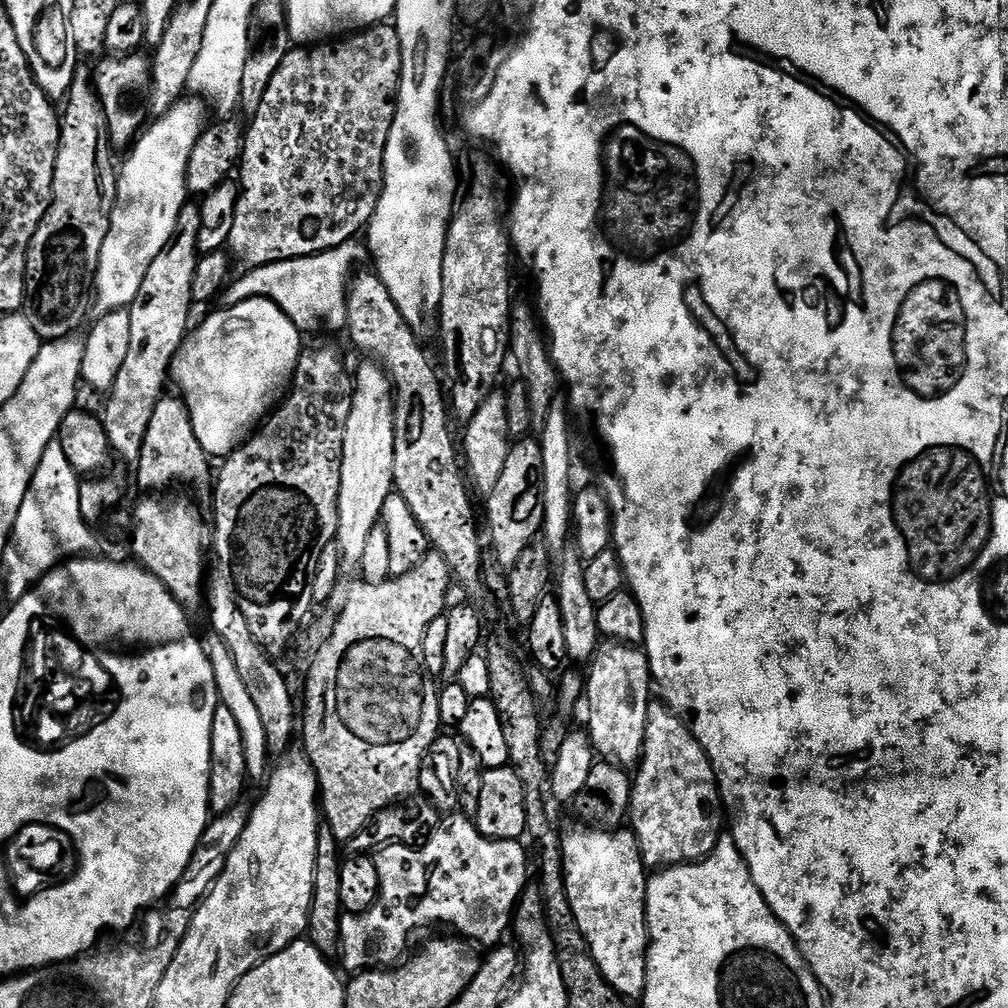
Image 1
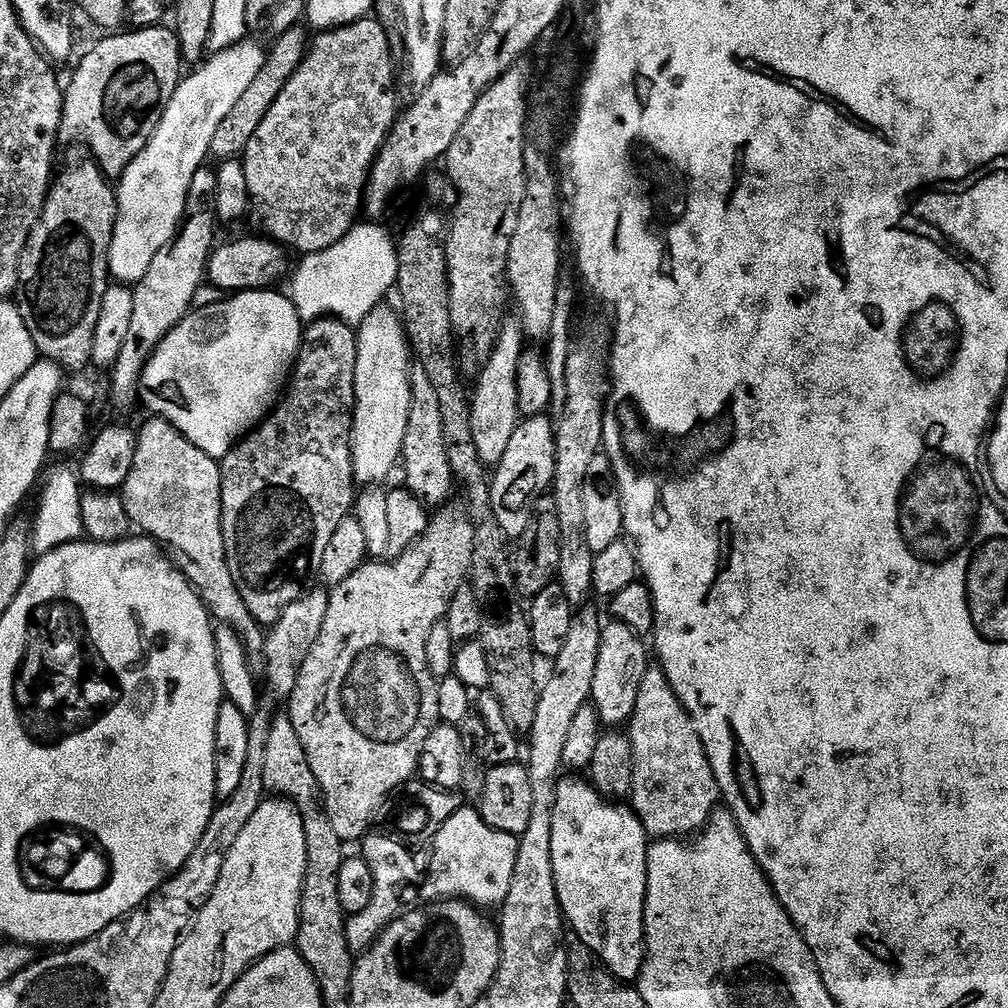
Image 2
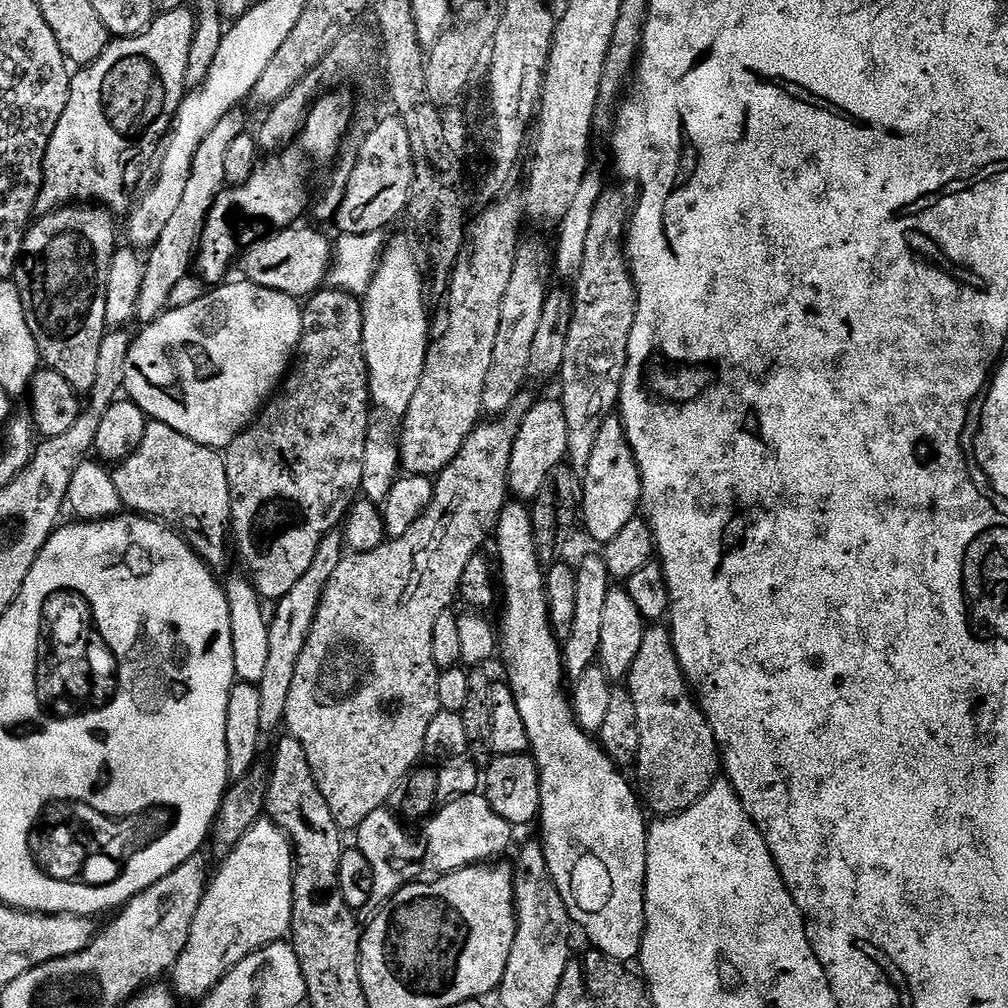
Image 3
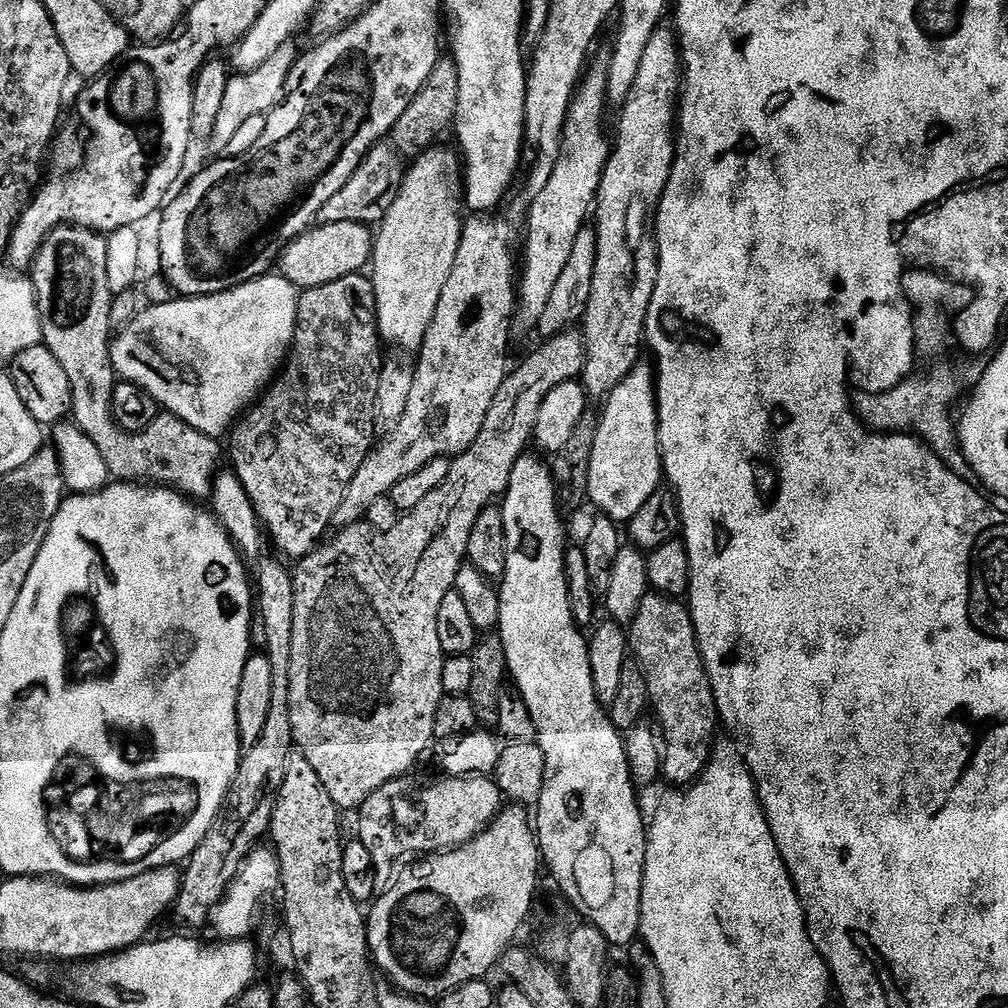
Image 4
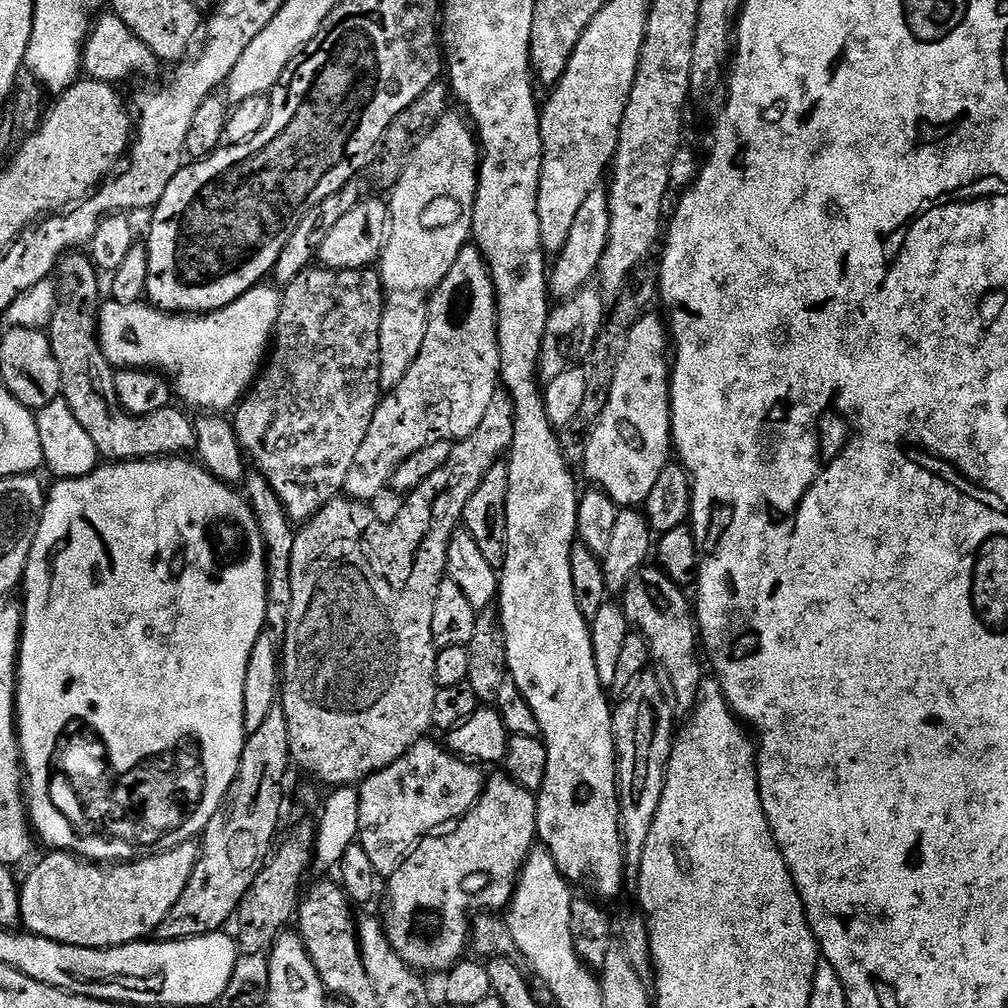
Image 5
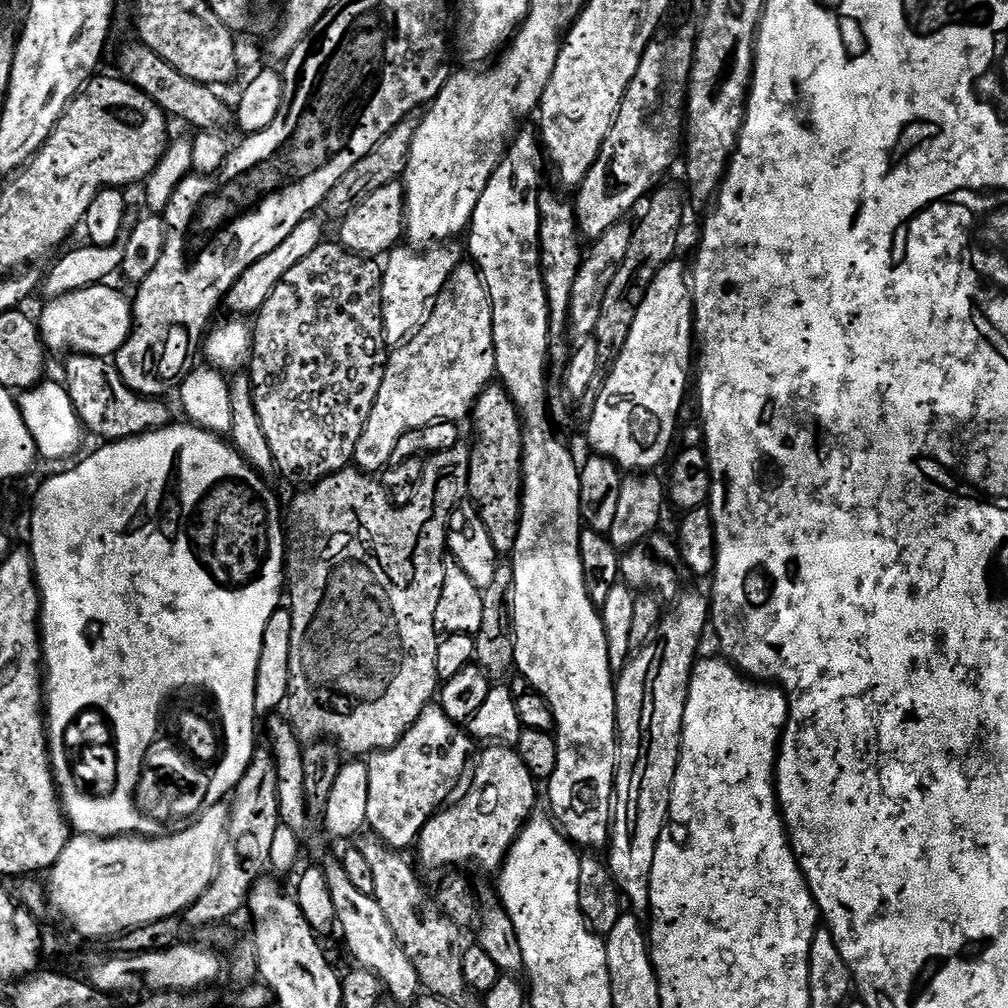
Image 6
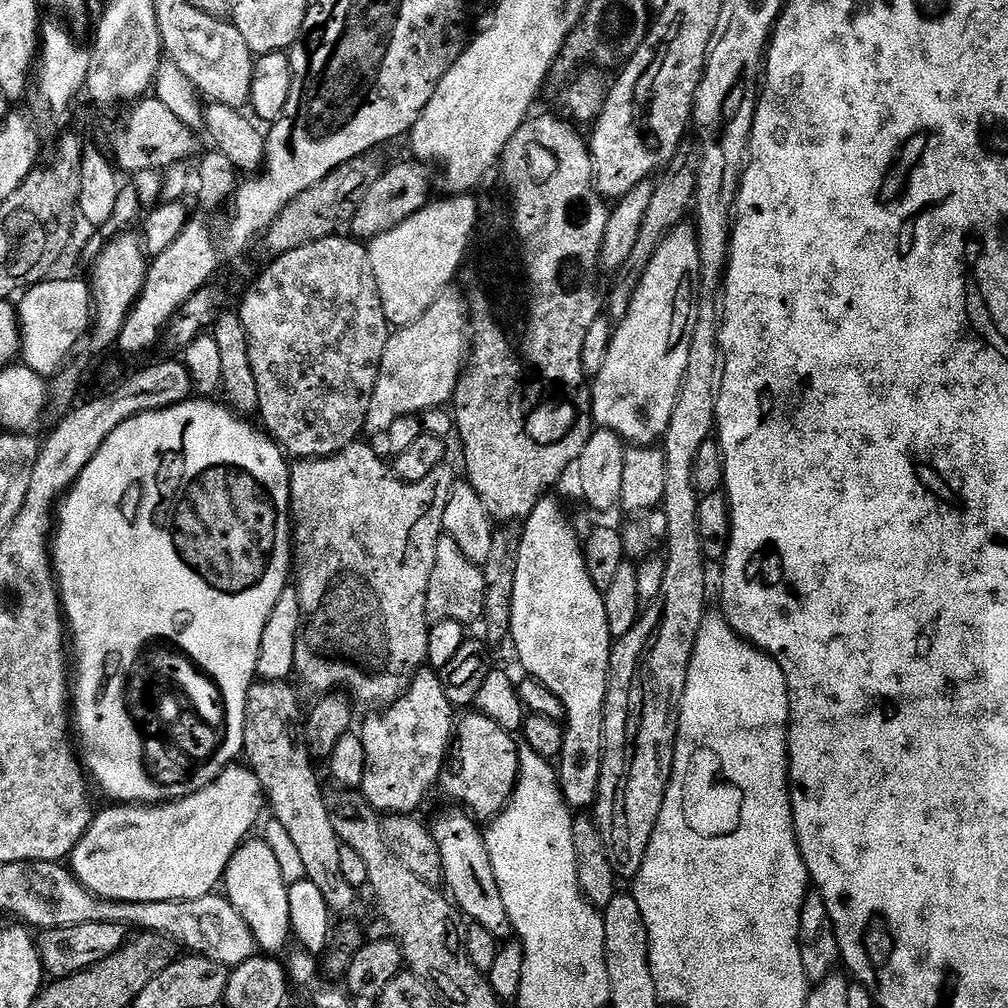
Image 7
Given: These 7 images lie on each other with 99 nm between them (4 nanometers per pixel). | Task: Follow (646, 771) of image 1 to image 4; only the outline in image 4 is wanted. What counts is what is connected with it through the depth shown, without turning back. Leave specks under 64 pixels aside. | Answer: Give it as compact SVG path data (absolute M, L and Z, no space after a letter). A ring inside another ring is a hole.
M649 594L642 598L638 606L638 614L634 614L626 635L631 655L644 672L650 712L656 715L657 722L655 723L662 737L663 779L665 781L668 779L672 786L687 786L704 773L704 767L708 765L714 747L712 735L715 734L716 728L718 729L714 694L710 686L710 678L706 674L706 666L702 662L700 647L696 641L692 613L679 599Z

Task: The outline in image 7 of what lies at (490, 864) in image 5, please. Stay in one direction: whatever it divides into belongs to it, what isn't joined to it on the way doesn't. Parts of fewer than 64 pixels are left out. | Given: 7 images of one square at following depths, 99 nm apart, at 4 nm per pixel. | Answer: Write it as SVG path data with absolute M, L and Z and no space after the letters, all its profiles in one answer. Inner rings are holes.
M468 710L459 717L454 728L454 740L458 747L454 760L460 763L460 772L445 775L442 789L452 800L457 800L461 809L467 810L477 821L491 822L500 815L516 788L520 769L521 745L515 744L513 733L502 730L498 722L486 718L478 710Z

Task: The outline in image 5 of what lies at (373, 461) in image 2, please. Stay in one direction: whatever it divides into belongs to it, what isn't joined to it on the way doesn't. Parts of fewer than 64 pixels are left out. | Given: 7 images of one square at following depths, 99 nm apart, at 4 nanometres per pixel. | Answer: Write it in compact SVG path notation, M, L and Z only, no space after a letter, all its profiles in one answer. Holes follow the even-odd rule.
M449 114L436 123L434 130L430 130L417 144L406 170L391 189L392 200L388 204L392 215L390 234L378 261L380 281L389 293L431 293L446 278L446 274L450 274L450 266L458 262L458 254L469 243L476 191L480 185L482 153L473 129L466 123L465 117L460 116Z

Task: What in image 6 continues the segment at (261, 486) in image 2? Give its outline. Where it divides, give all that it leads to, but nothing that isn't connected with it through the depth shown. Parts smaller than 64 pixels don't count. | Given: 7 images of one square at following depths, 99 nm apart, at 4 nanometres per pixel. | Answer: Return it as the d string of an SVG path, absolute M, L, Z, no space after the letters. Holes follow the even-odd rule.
M325 242L318 246L307 258L302 258L298 266L286 273L286 278L274 286L274 292L266 298L260 311L254 317L252 330L252 354L250 357L250 377L254 406L257 408L258 420L262 431L273 452L274 462L281 477L288 479L296 486L311 486L318 478L329 476L331 472L340 472L353 463L358 446L358 438L362 438L362 430L366 426L366 418L370 418L370 410L374 410L374 398L378 398L378 390L382 387L384 366L390 355L384 338L384 319L382 318L382 278L381 265L367 256L356 256L339 243Z

